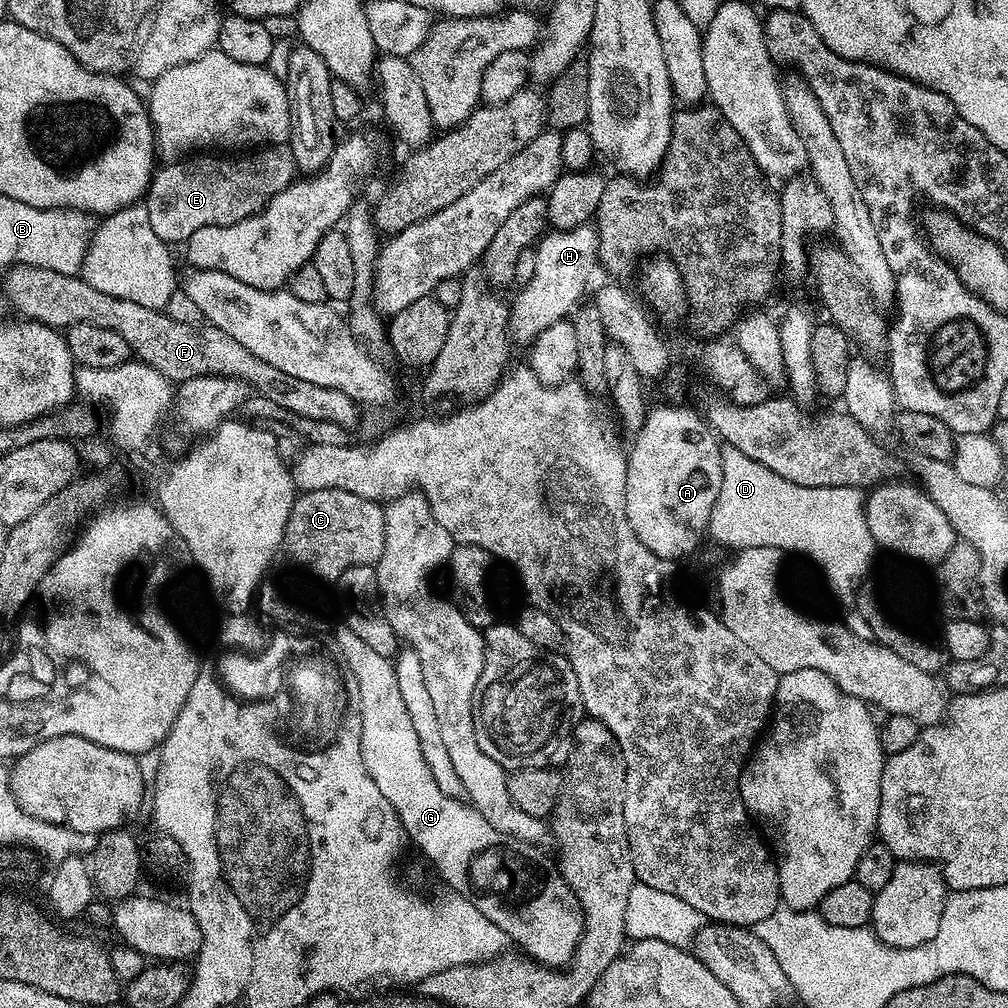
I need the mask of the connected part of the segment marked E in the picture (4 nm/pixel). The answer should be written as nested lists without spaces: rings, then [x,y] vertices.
[[[264,146],[259,150],[253,151],[251,154],[244,154],[241,160],[219,160],[216,154],[200,154],[195,158],[184,158],[179,162],[168,162],[153,175],[152,183],[148,186],[146,193],[146,205],[150,214],[151,229],[158,234],[158,237],[165,241],[169,246],[176,246],[176,243],[186,242],[190,238],[190,234],[194,234],[194,230],[202,230],[202,226],[218,226],[219,224],[237,224],[246,218],[255,216],[263,210],[263,208],[275,198],[287,184],[297,179],[296,163],[292,157],[291,151],[284,146]]]

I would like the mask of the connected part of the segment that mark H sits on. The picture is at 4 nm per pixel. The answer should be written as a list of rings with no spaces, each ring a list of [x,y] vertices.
[[[591,223],[565,232],[549,231],[535,245],[534,251],[534,278],[519,289],[516,301],[512,300],[510,304],[511,339],[517,345],[531,345],[538,338],[538,334],[542,334],[542,330],[554,326],[554,322],[569,319],[585,299],[584,291],[587,290],[592,275],[598,272],[600,263],[598,234]]]

